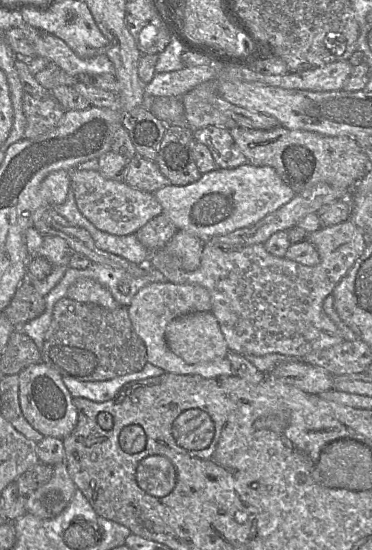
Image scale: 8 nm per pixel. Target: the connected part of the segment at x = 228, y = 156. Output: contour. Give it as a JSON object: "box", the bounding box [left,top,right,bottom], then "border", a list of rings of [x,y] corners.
{"box":[194,125,247,169],"border":[[[214,125],[194,130],[194,138],[210,150],[222,169],[233,169],[247,163],[229,130]]]}

